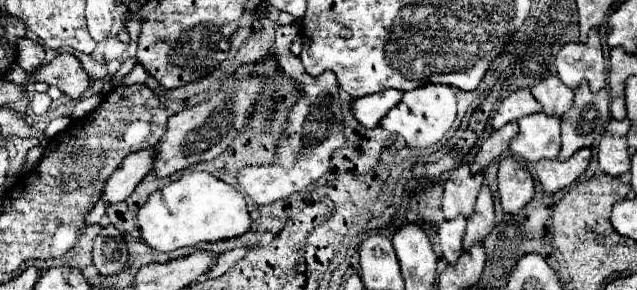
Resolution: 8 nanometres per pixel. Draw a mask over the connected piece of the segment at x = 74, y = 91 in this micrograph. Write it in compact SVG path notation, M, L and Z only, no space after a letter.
M62 52L52 62L40 66L34 72L34 78L38 82L46 82L50 86L60 88L64 94L68 94L74 100L80 100L86 88L90 86L90 78L84 72L80 60L68 52Z

